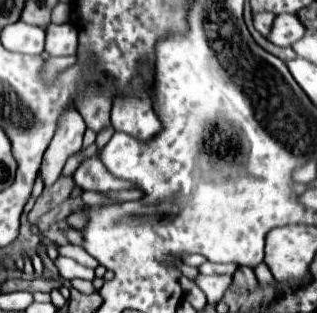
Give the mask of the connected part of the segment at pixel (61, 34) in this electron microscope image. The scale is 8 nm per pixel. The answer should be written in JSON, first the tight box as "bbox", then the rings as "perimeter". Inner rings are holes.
{"bbox":[46,24,78,56],"perimeter":[[[50,24],[46,28],[46,52],[50,56],[76,56],[78,28],[74,24]]]}

